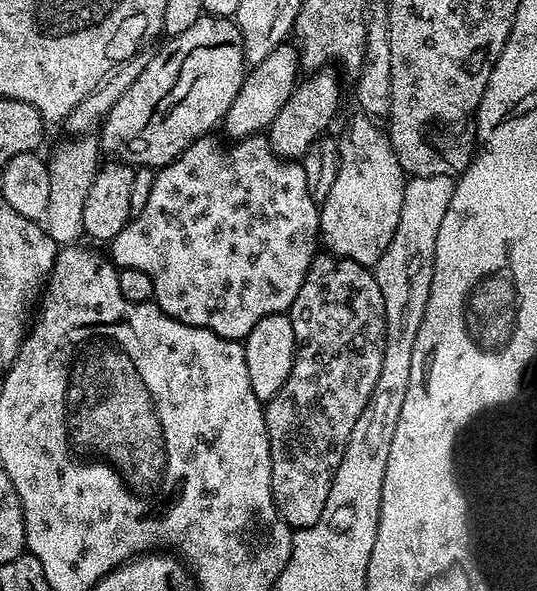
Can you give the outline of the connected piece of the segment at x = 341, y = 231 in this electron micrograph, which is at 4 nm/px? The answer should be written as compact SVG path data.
M356 115L356 118L349 123L344 129L344 134L339 134L338 140L340 143L340 166L338 167L338 175L334 179L334 187L330 187L330 191L322 199L320 205L320 235L323 238L322 245L324 245L329 254L337 257L345 257L359 265L366 265L369 267L375 266L379 257L384 254L386 247L390 247L390 239L394 239L394 231L398 231L398 219L402 215L402 199L404 198L404 186L406 184L406 174L404 169L398 163L398 155L392 150L392 144L388 138L387 132L383 128L380 129L375 120L367 115Z

